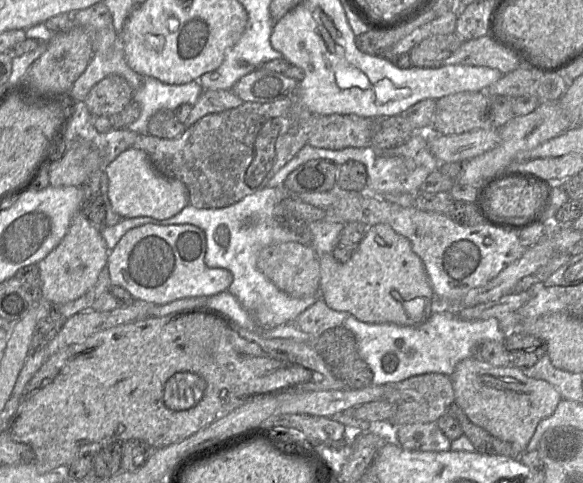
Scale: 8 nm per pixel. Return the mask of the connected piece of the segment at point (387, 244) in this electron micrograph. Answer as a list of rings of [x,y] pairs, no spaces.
[[[376,224],[358,244],[357,251],[346,263],[338,262],[332,254],[319,255],[320,297],[335,310],[372,324],[396,324],[415,327],[425,323],[439,305],[421,259],[413,251],[409,240],[396,233],[387,224]]]

